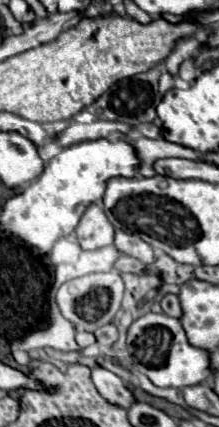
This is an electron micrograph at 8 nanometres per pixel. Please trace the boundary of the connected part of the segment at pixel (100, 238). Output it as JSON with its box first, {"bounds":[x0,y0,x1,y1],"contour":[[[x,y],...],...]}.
{"bounds":[77,204,115,250],"contour":[[[91,204],[83,218],[77,224],[77,238],[83,250],[95,250],[113,244],[115,228],[107,220],[103,208],[99,204]]]}

